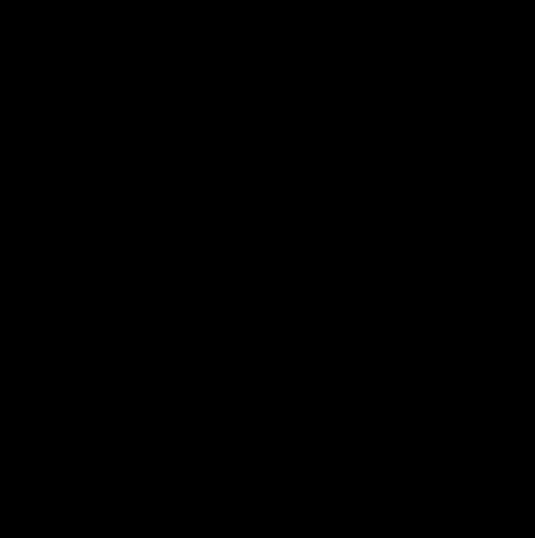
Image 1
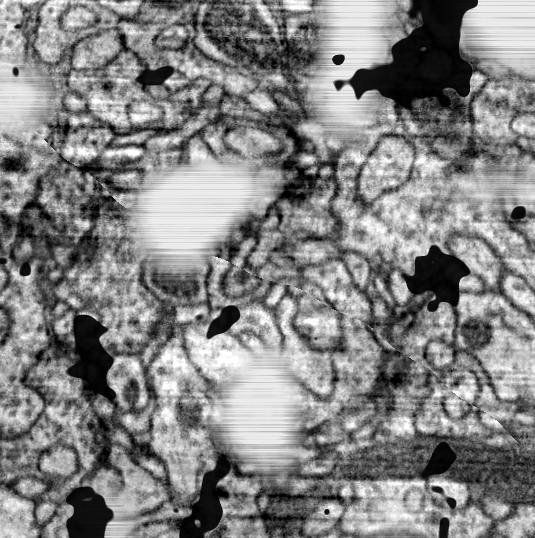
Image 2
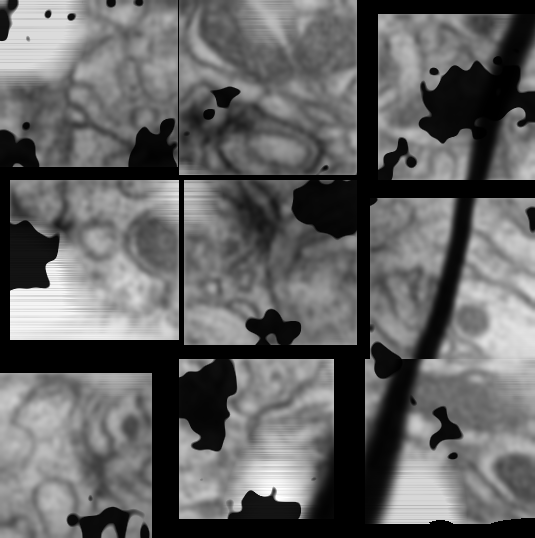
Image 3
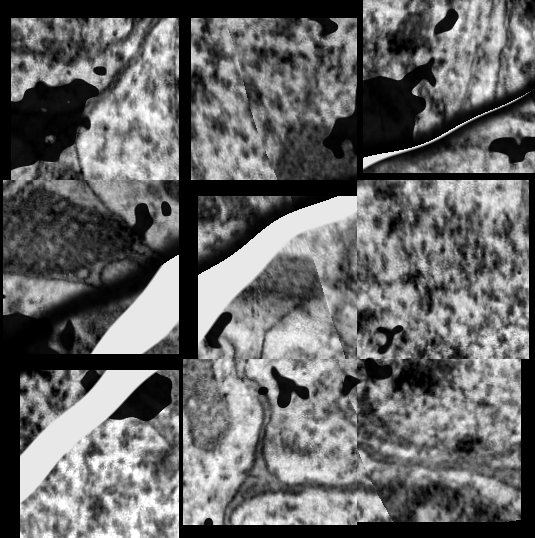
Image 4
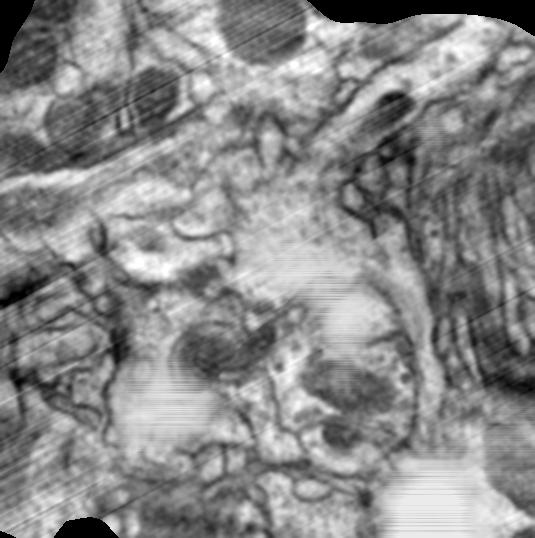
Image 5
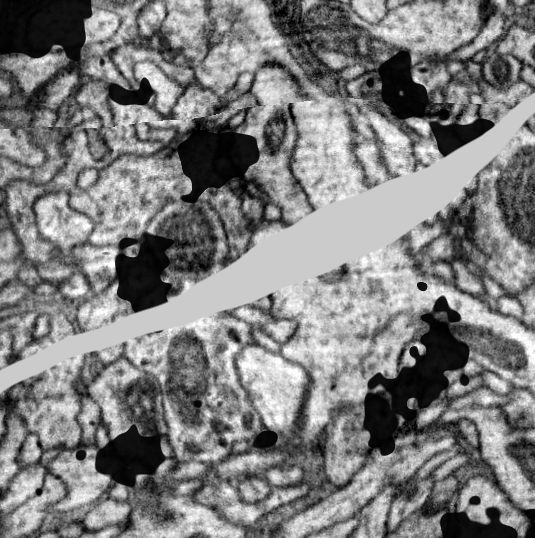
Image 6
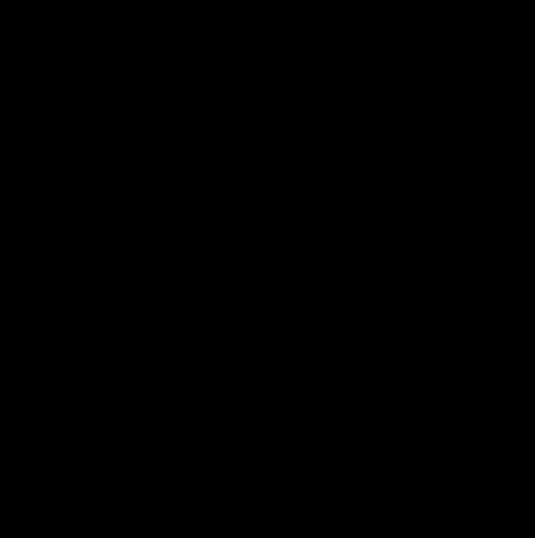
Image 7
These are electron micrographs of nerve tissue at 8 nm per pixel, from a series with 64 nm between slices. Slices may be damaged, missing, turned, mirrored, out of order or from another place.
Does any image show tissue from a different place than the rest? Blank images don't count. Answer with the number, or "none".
4

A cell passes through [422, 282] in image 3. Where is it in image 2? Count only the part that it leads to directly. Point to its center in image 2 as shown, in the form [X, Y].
[382, 287]

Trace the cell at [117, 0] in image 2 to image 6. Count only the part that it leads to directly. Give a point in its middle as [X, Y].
[149, 19]

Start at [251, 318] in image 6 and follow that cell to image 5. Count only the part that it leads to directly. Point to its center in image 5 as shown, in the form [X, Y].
[296, 314]

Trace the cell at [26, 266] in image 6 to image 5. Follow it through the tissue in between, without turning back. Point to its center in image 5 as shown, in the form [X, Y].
[212, 491]

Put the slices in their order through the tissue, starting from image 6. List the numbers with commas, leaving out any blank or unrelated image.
6, 5, 3, 2

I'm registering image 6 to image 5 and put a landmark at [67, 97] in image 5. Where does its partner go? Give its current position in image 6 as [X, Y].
[350, 14]

